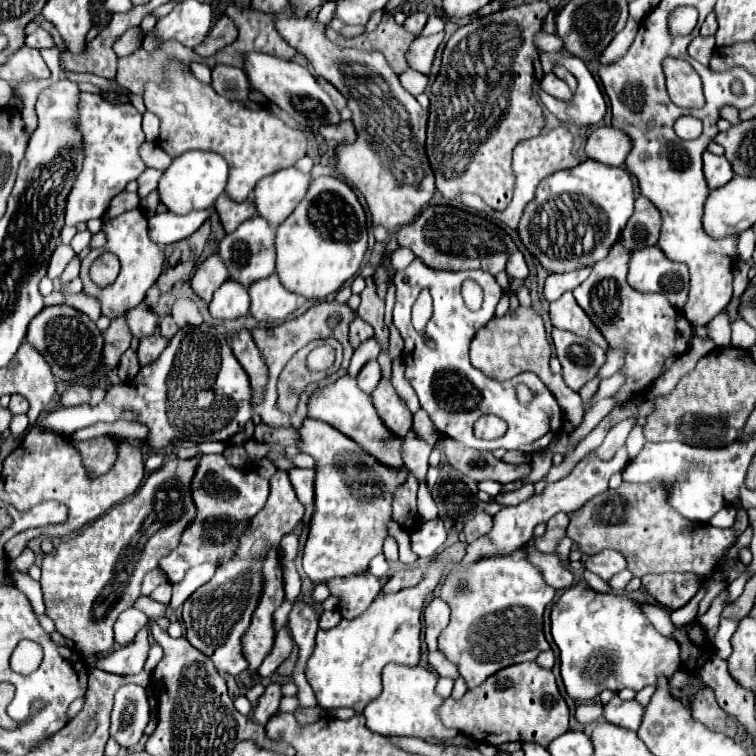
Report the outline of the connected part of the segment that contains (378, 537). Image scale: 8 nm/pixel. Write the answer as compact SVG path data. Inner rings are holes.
M307 418L299 430L299 450L317 460L315 512L303 548L303 570L311 582L365 572L369 560L383 550L385 524L391 520L391 496L407 478L407 470L389 470L371 460L353 440L323 422Z

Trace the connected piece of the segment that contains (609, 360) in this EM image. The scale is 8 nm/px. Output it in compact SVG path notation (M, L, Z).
M609 349L606 354L605 364L600 368L597 376L600 376L601 379L605 379L607 376L618 372L623 366L624 353L623 350Z

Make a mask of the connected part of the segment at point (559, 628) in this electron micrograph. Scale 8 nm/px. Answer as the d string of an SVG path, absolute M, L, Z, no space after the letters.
M583 584L569 586L561 594L561 598L553 604L551 632L553 632L555 644L559 646L559 652L561 652L559 660L561 660L561 676L565 682L565 690L575 700L591 700L591 698L599 696L603 690L613 690L613 692L619 692L623 688L641 690L647 684L655 684L659 674L669 678L681 666L679 644L671 638L661 636L653 628L653 624L647 620L645 612L641 610L641 604L635 598L629 598L625 594L623 596L601 594Z

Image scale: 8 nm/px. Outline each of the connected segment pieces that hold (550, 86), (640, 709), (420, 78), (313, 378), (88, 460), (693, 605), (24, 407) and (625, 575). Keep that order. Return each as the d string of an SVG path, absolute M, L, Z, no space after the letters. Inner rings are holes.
M551 72L541 80L541 88L543 88L547 94L551 94L553 98L559 98L559 100L565 102L573 98L569 86L567 86L563 80L559 80L555 74L551 74Z
M613 698L607 706L605 706L605 714L603 718L611 724L617 724L621 728L629 728L629 730L639 730L641 720L645 714L645 706L639 704L637 700L629 700L623 702L621 698Z
M407 68L399 78L401 78L403 88L405 88L409 94L413 94L413 96L423 94L425 88L427 88L427 76L415 72L413 68Z
M313 340L311 344L307 344L305 348L301 348L301 350L289 360L289 364L283 368L283 372L281 372L281 376L279 376L279 384L277 384L277 390L279 390L279 400L277 400L279 404L277 404L277 406L279 406L279 410L293 414L295 408L297 408L299 396L303 394L303 388L307 388L309 384L315 384L315 382L323 380L325 376L337 372L339 366L341 366L341 358L343 358L343 348L341 348L341 344L339 344L337 340ZM321 344L331 344L331 346L335 348L337 358L335 358L333 368L327 370L327 374L325 374L325 372L313 374L313 372L307 370L305 358L307 358L307 354L309 354L313 348L317 348L317 346L321 346Z
M99 438L95 442L75 442L77 450L83 454L83 460L91 476L107 472L115 462L115 442L113 438Z
M697 592L683 608L671 612L671 622L673 622L675 626L677 626L677 624L683 626L683 624L693 622L693 620L697 618L697 604L699 604L699 592Z
M13 394L13 396L11 396L11 402L9 402L9 410L11 410L13 414L27 414L29 402L27 402L23 396Z
M623 570L623 572L619 572L615 578L609 580L609 586L611 586L613 590L623 590L623 588L627 586L627 582L631 582L631 578L633 578L633 574L627 572L627 570Z

